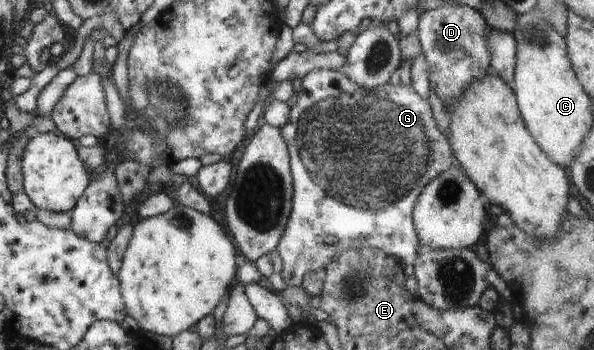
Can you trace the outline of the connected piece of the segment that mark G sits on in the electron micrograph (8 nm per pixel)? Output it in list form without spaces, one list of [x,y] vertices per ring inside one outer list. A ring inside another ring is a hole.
[[[319,69],[307,74],[302,81],[301,91],[289,102],[288,121],[279,128],[289,148],[290,171],[295,172],[295,216],[291,216],[291,228],[287,228],[283,244],[276,248],[283,260],[280,274],[285,284],[301,285],[307,272],[316,272],[324,280],[326,266],[348,248],[379,249],[402,265],[413,265],[421,245],[413,218],[417,197],[431,180],[456,165],[448,137],[439,131],[429,101],[417,95],[411,85],[387,83],[379,89],[363,88],[340,70]],[[323,166],[331,168],[331,172],[357,172],[321,174],[325,172]]]

